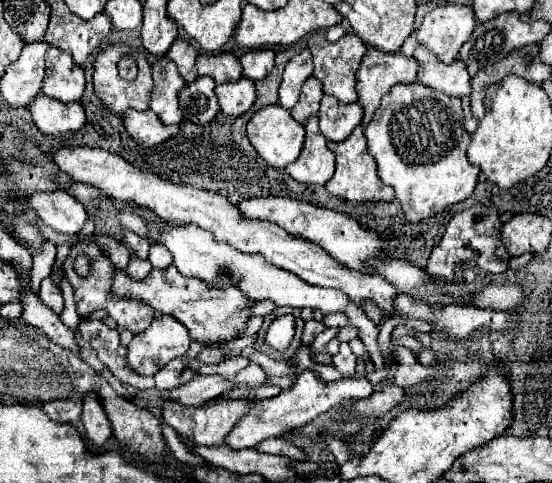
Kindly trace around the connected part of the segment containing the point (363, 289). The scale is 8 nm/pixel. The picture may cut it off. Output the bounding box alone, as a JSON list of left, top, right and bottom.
[52,147,398,315]

